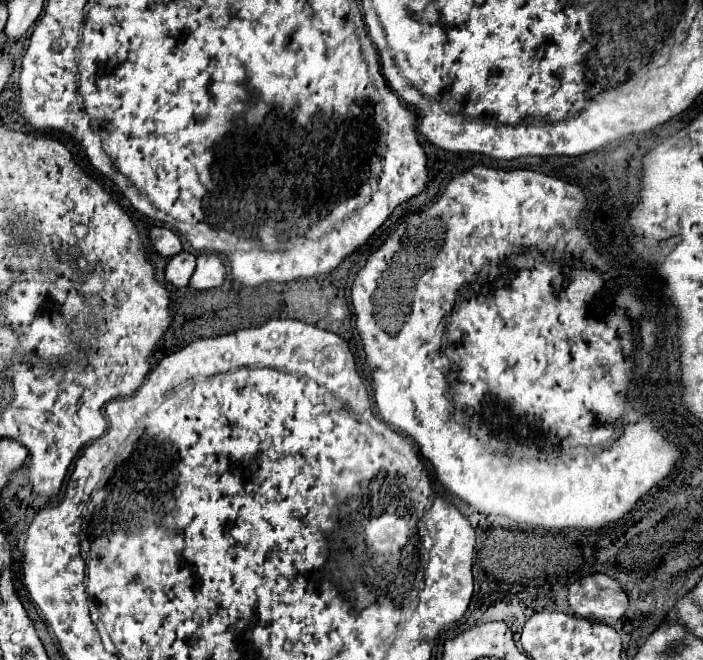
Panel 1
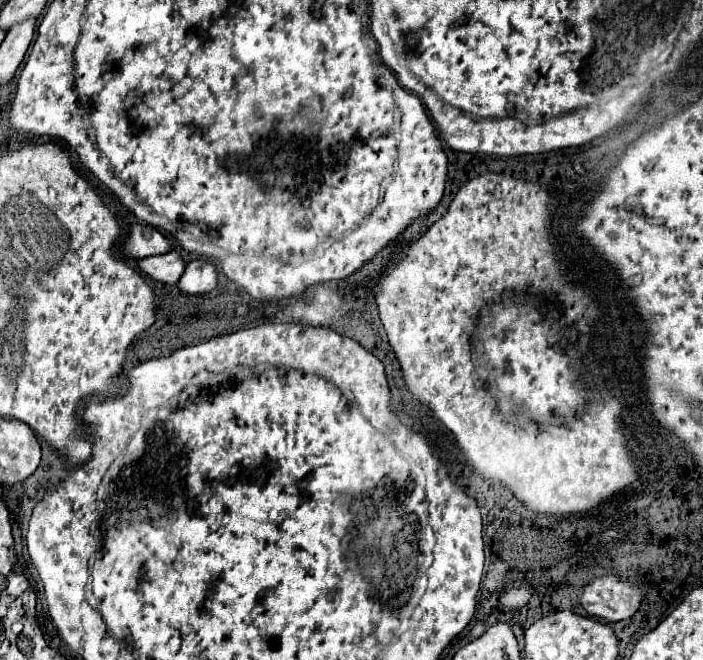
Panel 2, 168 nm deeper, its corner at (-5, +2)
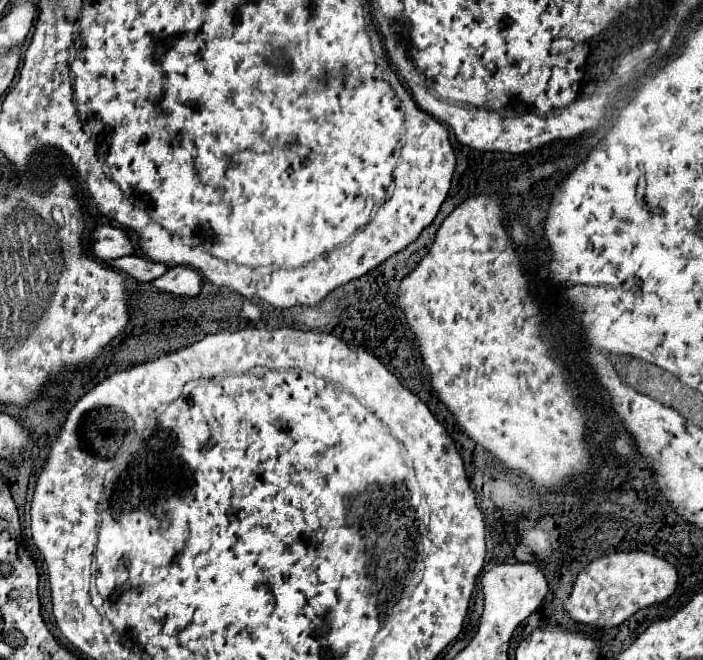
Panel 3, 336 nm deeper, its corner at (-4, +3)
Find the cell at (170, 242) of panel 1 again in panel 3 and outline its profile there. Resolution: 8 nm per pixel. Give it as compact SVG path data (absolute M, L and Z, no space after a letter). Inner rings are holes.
M104 225L92 233L92 253L102 261L110 261L124 255L134 255L136 247L124 229Z

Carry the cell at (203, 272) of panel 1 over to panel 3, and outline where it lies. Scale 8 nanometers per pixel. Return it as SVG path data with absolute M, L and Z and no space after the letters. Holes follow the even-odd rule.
M186 265L170 267L164 277L158 277L152 285L158 287L160 291L172 293L172 295L182 295L182 297L196 297L202 289L202 275Z

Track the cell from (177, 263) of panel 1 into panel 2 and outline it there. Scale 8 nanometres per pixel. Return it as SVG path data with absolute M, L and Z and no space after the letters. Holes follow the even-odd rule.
M167 252L159 256L149 256L143 260L137 260L137 266L141 272L145 272L149 278L163 282L163 284L175 284L183 270L185 270L185 260L181 258L179 252Z

